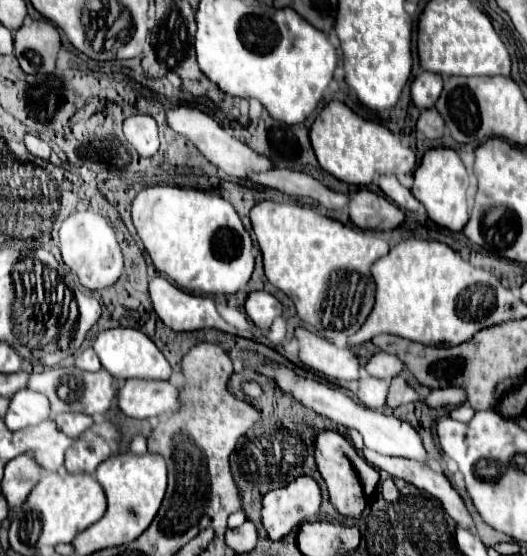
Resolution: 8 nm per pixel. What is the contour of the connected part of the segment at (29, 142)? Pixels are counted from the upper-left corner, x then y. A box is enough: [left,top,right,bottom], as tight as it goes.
[24,134,50,160]

